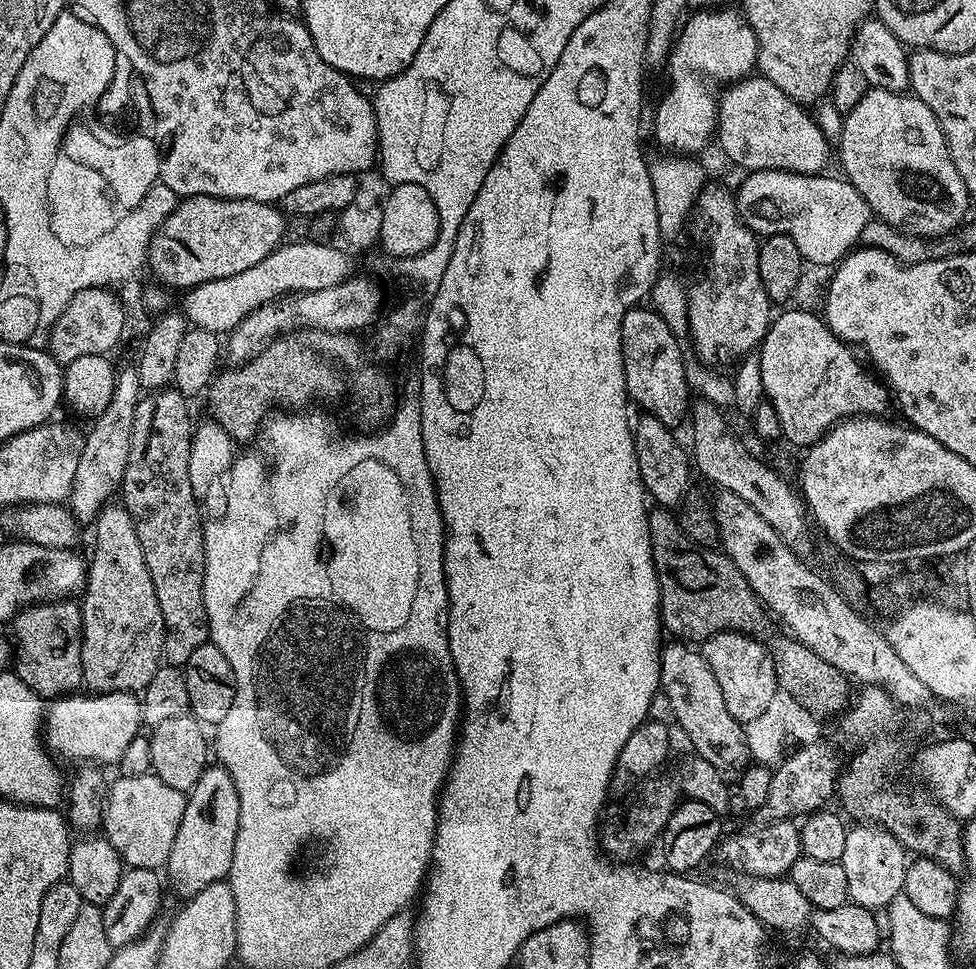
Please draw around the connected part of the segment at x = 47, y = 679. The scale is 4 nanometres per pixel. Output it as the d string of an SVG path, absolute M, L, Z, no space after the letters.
M65 598L51 602L37 602L16 613L10 629L16 635L14 640L14 671L30 690L42 698L63 698L75 693L83 685L82 674L82 618L81 605L75 599Z

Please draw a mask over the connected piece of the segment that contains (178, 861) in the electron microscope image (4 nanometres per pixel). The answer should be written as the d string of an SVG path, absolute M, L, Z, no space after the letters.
M205 768L202 778L198 778L187 797L182 826L178 826L166 865L166 876L168 872L173 886L184 898L227 877L234 858L234 838L238 838L238 790L234 788L234 778L230 778L225 768Z

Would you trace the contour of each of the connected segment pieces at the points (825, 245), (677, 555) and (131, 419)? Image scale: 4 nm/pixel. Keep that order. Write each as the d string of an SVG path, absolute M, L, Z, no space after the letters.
M782 170L748 172L735 193L742 219L757 237L788 235L802 246L803 259L810 265L835 266L861 243L861 236L874 217L866 198L847 178L839 175L803 176Z
M656 506L649 511L650 550L656 563L656 577L660 583L660 622L669 637L680 642L703 642L719 632L738 631L745 634L760 634L770 621L760 599L746 582L742 570L734 566L732 559L715 548L693 546L693 542L680 528L680 521L669 509Z
M135 367L120 368L114 382L113 397L106 410L95 416L91 421L92 429L86 432L81 458L78 461L77 474L74 476L72 492L66 499L77 521L95 521L96 515L109 503L110 496L124 483L126 466L132 453L136 428L136 407L140 404L140 379Z

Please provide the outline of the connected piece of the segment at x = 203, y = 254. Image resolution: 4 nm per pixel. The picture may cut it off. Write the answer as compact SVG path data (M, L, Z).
M189 196L181 199L176 209L162 222L162 226L152 236L148 247L149 269L153 268L157 276L169 289L189 290L196 285L210 282L212 279L230 278L242 270L255 266L267 255L285 243L284 220L286 216L275 203L263 204L253 200L223 200L213 196Z

